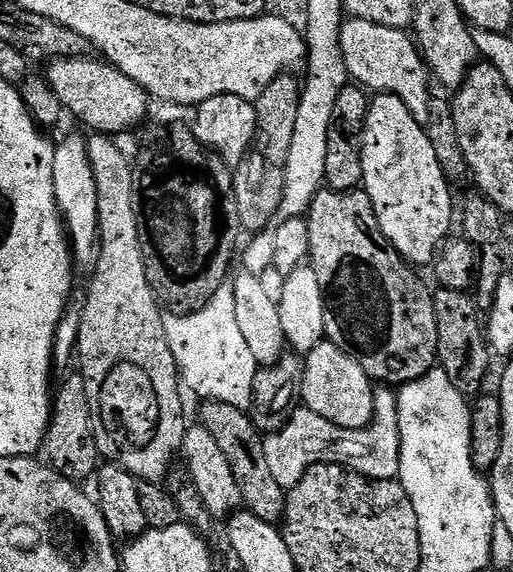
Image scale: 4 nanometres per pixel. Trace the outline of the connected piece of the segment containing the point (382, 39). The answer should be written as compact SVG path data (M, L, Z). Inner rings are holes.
M350 18L342 25L340 50L351 81L374 94L399 96L404 106L412 110L416 122L426 126L432 77L417 43L406 35L401 28L389 28L376 22Z

